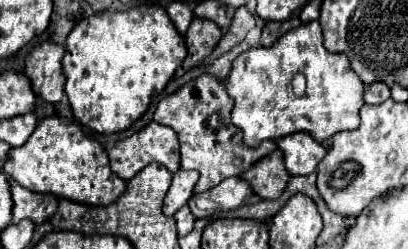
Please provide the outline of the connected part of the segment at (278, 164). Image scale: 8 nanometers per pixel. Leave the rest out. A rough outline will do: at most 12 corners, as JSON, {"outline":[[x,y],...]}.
{"outline":[[283,152],[259,160],[241,178],[257,196],[279,198],[291,174]]}

